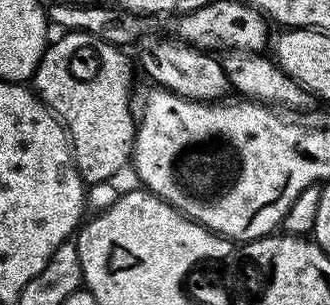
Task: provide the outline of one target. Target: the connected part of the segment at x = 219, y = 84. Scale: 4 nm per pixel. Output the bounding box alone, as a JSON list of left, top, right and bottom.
[139,38,232,103]

